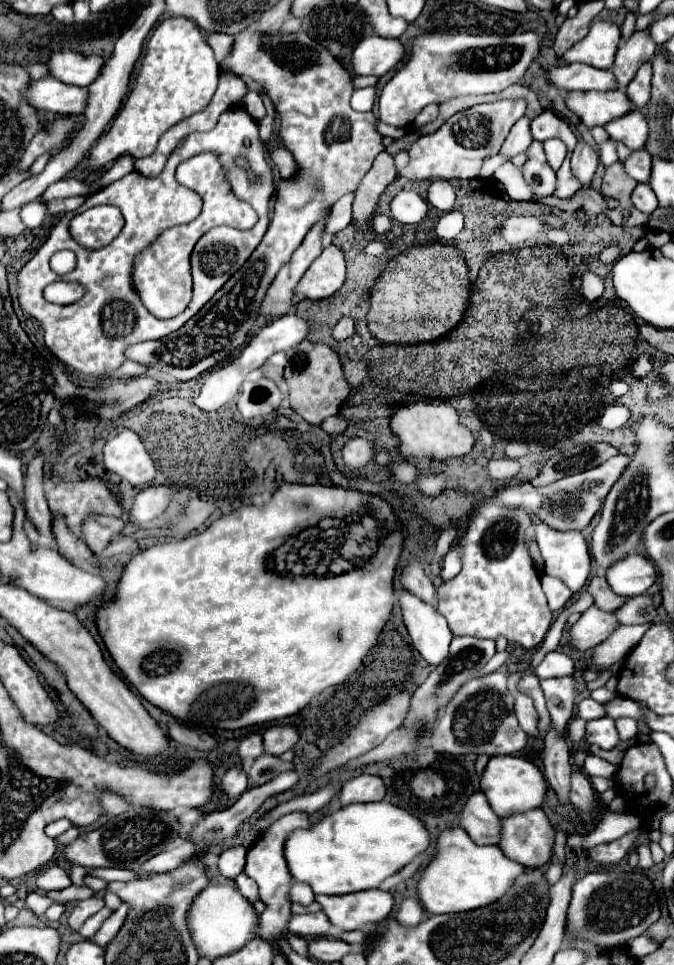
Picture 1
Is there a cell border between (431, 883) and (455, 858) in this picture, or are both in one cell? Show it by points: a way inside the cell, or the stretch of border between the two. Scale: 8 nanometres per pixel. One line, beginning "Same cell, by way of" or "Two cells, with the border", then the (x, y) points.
Same cell, by way of (440, 869)

